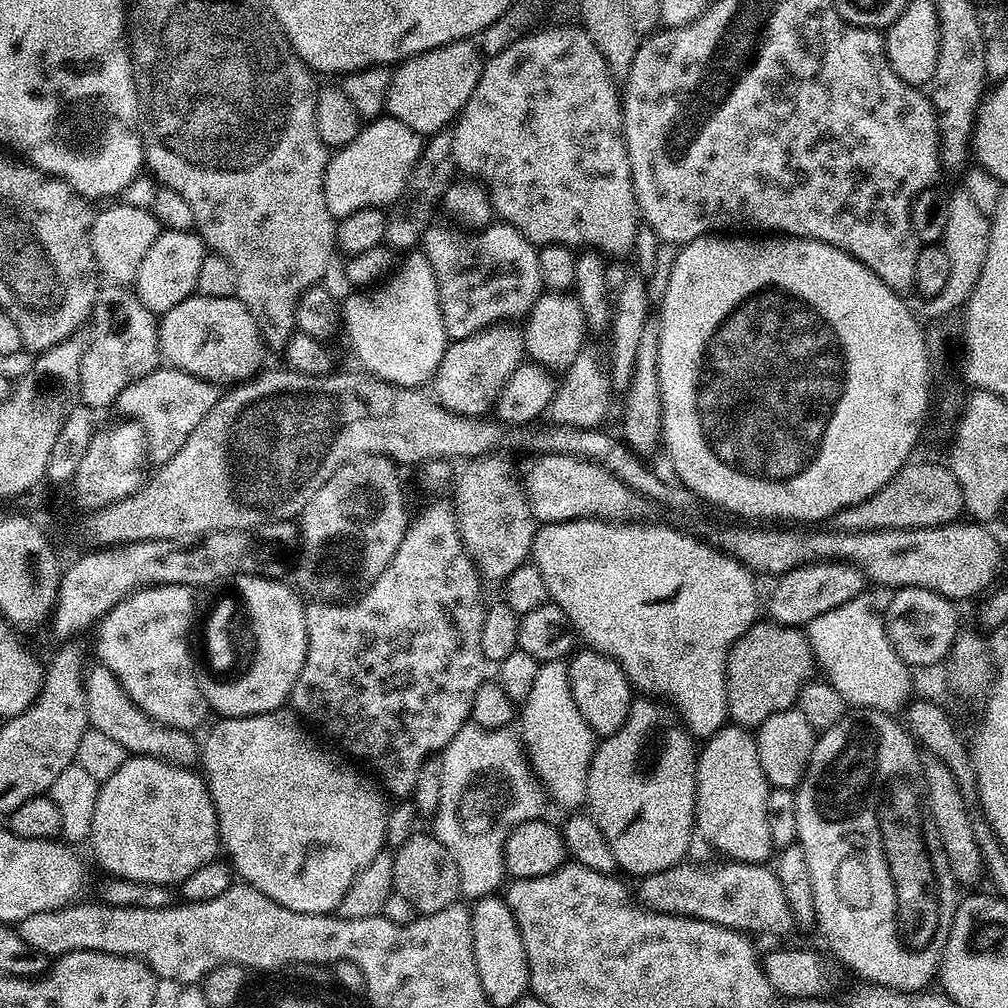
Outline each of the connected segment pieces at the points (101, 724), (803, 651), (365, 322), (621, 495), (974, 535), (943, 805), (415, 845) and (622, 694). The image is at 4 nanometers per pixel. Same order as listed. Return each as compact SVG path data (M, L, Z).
M99 662L93 663L87 669L84 679L85 706L88 711L88 723L114 738L128 754L138 756L153 756L165 760L168 764L179 764L181 768L192 768L201 759L202 752L191 731L182 728L171 728L152 720L134 701L122 690L118 678L110 669Z
M767 623L753 624L746 634L736 639L726 666L728 715L733 725L749 730L759 728L770 714L793 707L802 686L813 679L818 668L807 635L800 628Z
M420 250L409 251L405 256L408 257L400 269L398 264L383 282L368 291L352 290L342 300L342 332L348 335L363 371L391 384L420 388L435 377L450 341L442 322L440 291L430 262Z
M562 454L537 455L537 460L532 460L522 471L524 493L528 496L528 505L534 518L541 524L561 524L571 520L606 520L609 522L640 522L650 509L649 501L635 492L626 484L610 474L601 464L593 460L583 460L577 456L563 456Z
M980 522L962 523L872 532L795 532L792 526L716 528L710 540L753 573L765 572L771 578L779 578L803 564L843 560L855 564L871 583L873 580L876 584L889 584L892 590L925 588L953 602L961 602L991 589L997 583L996 575L1004 560L1004 552L995 534L988 529L991 527Z
M931 758L923 761L924 785L928 791L928 809L930 818L934 822L934 830L942 842L942 850L948 859L957 885L976 884L985 875L984 859L978 850L978 842L974 842L974 826L972 825L973 813L968 812L969 797L958 790L958 782L954 782L954 774L946 770L942 762Z
M423 830L413 832L402 846L395 849L392 857L394 862L394 882L392 887L402 898L407 898L417 910L417 913L427 914L446 910L446 906L457 903L460 893L458 866L454 859L435 836Z
M584 646L581 649L580 653L577 651L567 661L570 691L574 694L574 703L578 705L582 718L586 718L592 733L603 738L622 730L622 722L626 722L630 714L634 689L618 662L614 662L606 654L594 651L593 648Z

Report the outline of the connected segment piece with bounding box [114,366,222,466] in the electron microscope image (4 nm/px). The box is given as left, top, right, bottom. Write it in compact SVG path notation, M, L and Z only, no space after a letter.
M161 366L146 374L146 378L138 378L138 382L126 386L126 390L118 394L114 408L120 411L121 417L140 423L148 440L151 463L159 466L178 454L186 438L194 434L198 422L214 410L221 395L221 389L211 380L203 380L171 366Z

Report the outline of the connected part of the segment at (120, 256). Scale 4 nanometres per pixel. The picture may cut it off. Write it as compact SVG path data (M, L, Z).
M123 202L115 204L93 215L89 228L91 249L94 251L97 271L113 285L128 286L135 281L143 258L162 229L151 209L126 206Z

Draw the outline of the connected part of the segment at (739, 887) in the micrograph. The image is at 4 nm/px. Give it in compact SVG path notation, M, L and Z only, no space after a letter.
M681 862L670 866L666 870L658 870L658 874L650 874L643 877L639 881L640 896L638 892L638 900L643 907L649 912L665 912L671 916L693 916L696 920L705 920L706 922L714 922L723 928L734 928L737 932L745 934L753 934L752 932L769 932L772 936L784 936L791 928L794 928L794 921L790 914L790 906L786 902L786 894L782 894L782 882L778 882L775 871L771 867L764 864L737 864L735 862L720 862L724 864L688 864L689 862Z

